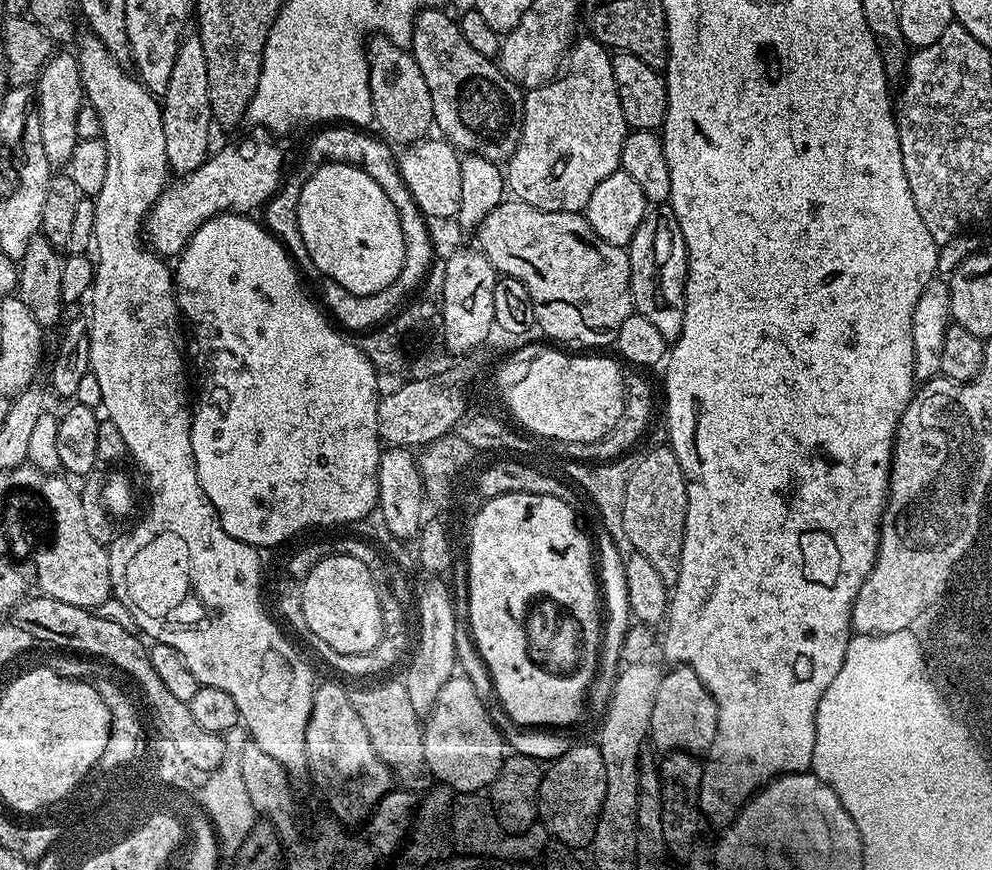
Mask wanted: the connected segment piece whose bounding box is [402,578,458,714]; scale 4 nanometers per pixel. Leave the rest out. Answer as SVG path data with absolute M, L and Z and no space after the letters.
M438 578L432 587L428 588L428 596L423 597L423 640L417 653L411 654L408 673L402 676L406 690L410 690L410 703L414 710L426 714L431 710L433 701L438 696L438 690L458 668L456 649L452 646L454 622L458 611L457 605L452 605L452 596L443 579Z

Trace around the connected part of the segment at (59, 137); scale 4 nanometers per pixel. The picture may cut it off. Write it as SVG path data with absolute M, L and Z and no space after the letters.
M59 52L48 57L34 84L36 112L40 115L42 126L42 146L48 163L53 166L67 165L70 154L74 154L78 140L78 130L74 130L75 120L78 119L78 110L86 102L77 53Z

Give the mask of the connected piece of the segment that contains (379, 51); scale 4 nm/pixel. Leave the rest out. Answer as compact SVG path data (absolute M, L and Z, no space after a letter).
M379 34L367 41L366 51L372 119L375 127L380 127L379 135L396 146L407 146L425 139L431 133L428 131L434 128L434 102L430 98L430 86L426 86L426 78L422 78L422 70L418 70L418 62L411 51Z

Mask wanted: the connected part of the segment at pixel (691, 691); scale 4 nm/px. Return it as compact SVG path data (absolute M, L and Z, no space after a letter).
M672 666L660 677L660 685L654 694L654 710L650 715L649 733L651 743L654 742L663 750L679 750L693 754L707 753L714 742L718 730L718 706L711 690L704 684L704 677L695 667Z

